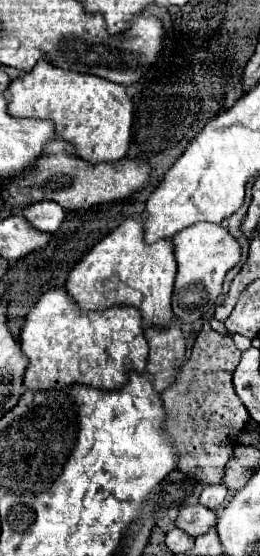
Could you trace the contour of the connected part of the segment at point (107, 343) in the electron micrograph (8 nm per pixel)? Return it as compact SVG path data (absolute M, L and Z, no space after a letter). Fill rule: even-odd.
M66 285L54 287L46 291L38 303L32 305L28 311L22 331L20 331L20 345L22 351L28 357L28 367L24 373L24 385L28 389L54 389L64 387L64 385L74 385L74 383L84 383L92 385L98 389L118 389L128 377L126 373L138 371L144 373L146 369L146 359L148 359L148 343L144 339L144 329L146 323L140 315L140 311L132 305L112 305L104 311L92 311L86 313L78 307L74 299L70 299L70 293L66 291Z

